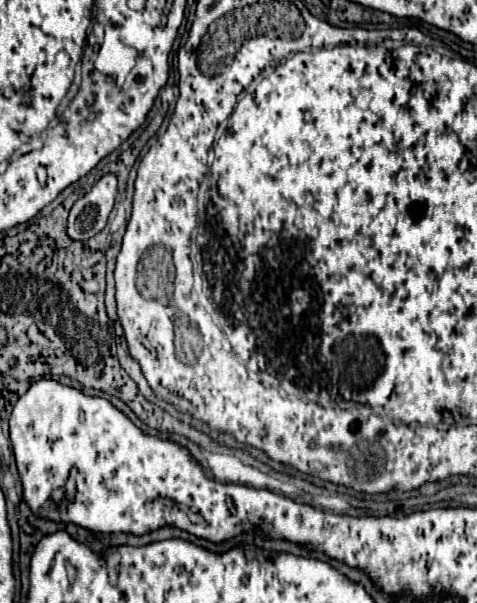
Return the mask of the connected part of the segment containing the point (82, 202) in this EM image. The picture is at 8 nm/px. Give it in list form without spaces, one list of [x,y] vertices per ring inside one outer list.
[[[103,176],[83,198],[79,198],[67,220],[67,236],[75,242],[85,242],[105,228],[107,216],[113,208],[117,194],[117,178]]]

